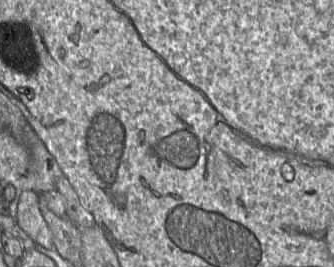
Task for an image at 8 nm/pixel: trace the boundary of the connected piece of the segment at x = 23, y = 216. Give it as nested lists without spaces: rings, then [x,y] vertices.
[[[32,190],[21,193],[16,222],[36,244],[46,249],[53,249],[52,233],[41,213],[39,197],[40,195]]]

